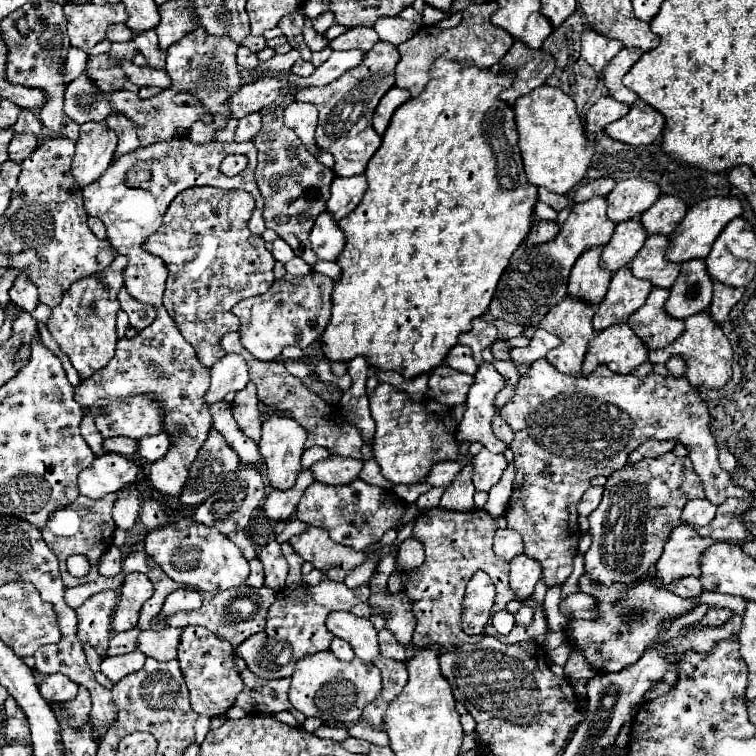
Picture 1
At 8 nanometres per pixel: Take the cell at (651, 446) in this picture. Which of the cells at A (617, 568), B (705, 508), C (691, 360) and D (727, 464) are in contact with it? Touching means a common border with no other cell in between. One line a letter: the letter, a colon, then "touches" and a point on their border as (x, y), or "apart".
A: touches (649, 457)
B: apart
C: apart
D: apart

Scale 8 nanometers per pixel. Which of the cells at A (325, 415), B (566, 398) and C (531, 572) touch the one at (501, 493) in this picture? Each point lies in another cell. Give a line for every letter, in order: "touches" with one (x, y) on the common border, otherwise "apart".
A: apart
B: touches (511, 489)
C: apart

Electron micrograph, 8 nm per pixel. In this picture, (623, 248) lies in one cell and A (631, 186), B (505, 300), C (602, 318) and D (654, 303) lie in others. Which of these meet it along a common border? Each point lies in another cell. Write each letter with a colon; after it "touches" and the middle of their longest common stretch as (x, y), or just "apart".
A: touches (626, 220)
B: touches (610, 236)
C: touches (619, 269)
D: apart

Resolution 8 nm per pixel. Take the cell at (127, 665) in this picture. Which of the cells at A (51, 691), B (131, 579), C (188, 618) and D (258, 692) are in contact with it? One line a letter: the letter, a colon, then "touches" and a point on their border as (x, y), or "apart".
A: apart
B: apart
C: apart
D: apart

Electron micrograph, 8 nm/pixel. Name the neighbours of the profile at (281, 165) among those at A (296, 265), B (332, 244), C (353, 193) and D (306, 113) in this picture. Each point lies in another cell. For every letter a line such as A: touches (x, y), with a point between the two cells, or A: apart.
A: touches (305, 260)
B: touches (310, 232)
C: touches (329, 191)
D: touches (296, 134)

